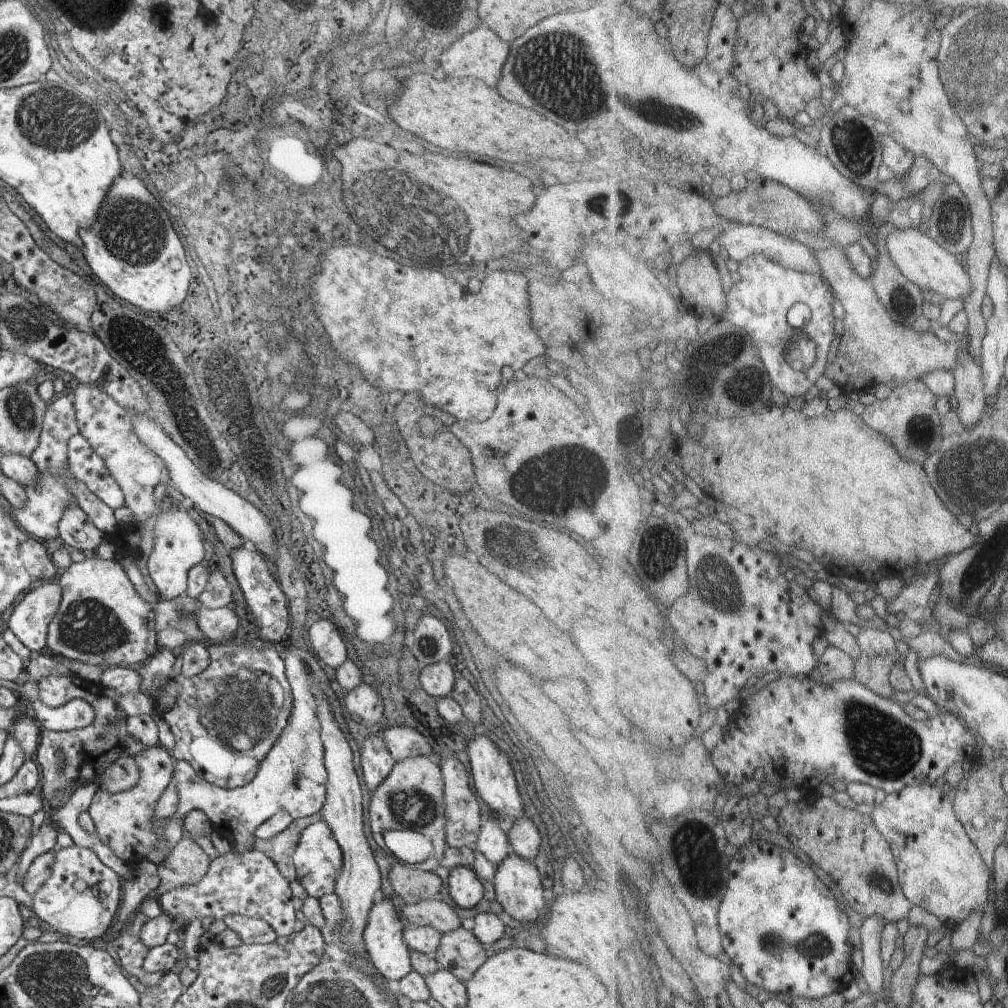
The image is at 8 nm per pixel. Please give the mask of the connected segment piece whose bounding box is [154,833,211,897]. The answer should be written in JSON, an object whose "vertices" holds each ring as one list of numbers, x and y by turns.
{"vertices":[[181,833,172,854,168,855,164,864,157,867,160,884,154,895,160,897,184,884,196,884,206,874,210,861,194,839]]}

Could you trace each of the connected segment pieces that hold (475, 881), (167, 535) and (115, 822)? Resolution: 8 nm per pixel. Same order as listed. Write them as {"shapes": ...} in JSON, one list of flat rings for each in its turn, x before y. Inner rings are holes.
{"shapes":[[[456,866,449,872,448,894,460,908,474,908,484,896,483,882,475,871,475,866]],[[168,501,154,524,154,548,148,558,148,572,162,599,173,599,187,589,189,570,204,560,204,536,187,509,171,510]],[[161,744,147,747,144,752,133,757,140,768,140,778,136,786,117,793,98,788,91,806,87,808,102,844,106,844,113,851,114,856,118,856,126,863,132,862,138,856,147,858,150,850,154,850,164,836,163,825,159,825,158,820,154,822,153,815,161,795,173,776,175,762,172,757]]]}

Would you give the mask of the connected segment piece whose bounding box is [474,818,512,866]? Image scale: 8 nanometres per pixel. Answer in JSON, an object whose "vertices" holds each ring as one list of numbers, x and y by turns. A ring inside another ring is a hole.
{"vertices":[[485,818,482,824,475,848,486,856,490,863,499,865,512,850,509,846,507,834,500,828,497,819]]}

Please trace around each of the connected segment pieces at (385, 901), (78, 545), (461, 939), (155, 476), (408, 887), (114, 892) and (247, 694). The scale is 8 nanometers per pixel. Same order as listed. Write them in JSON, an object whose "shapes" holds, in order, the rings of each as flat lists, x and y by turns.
{"shapes":[[[379,896,374,902,374,906,368,912,368,920,363,932,364,952,370,960,370,964,375,968,383,980,400,980,413,970,410,958,410,949,403,937,402,923,396,913,396,908,392,904,393,900,386,896]],[[70,504,59,522,59,536,69,548,91,554,104,540,105,533,90,522,87,514,77,505]],[[456,928,441,935,434,957,440,968,446,969,460,982,468,982,480,966,486,964,488,956,473,930]],[[80,382,71,397,76,408,79,432,104,460,106,468,122,489,125,506,131,510,133,522,142,530,144,522,157,510,154,488,158,484,168,485,171,482,167,465,138,438,130,412,114,402,101,384]],[[402,862,392,866,388,880,395,896,406,905,439,897,442,885,441,877,436,872,424,871,419,866]],[[77,845,56,847,52,876,32,895,34,912,54,931,86,942,100,938,112,924,122,898,122,877,106,867,96,853]],[[236,637,234,640,226,639,220,644,214,644,213,642,207,643,210,664,200,674,194,676,194,678,186,678,182,672,178,674,178,670,174,669,176,657,171,650,165,647,159,648,146,662,137,666,140,676,142,676,142,686,140,688,142,688,141,691,144,694,147,694,153,699,153,702,157,702,157,714,166,721,166,726,169,726,172,734,174,734,173,756,176,759,184,759,186,762,189,762,195,770,195,774,202,780,215,784,220,788,233,789,244,786,256,776,260,763,266,758,272,745,278,740,278,736,280,736,280,733,287,725,288,718,292,712,293,694,286,676,285,660,280,658,278,650,276,650,276,645,272,644,272,642,262,642,262,644,266,644,264,650,256,650,251,643,245,641,245,637]]]}

